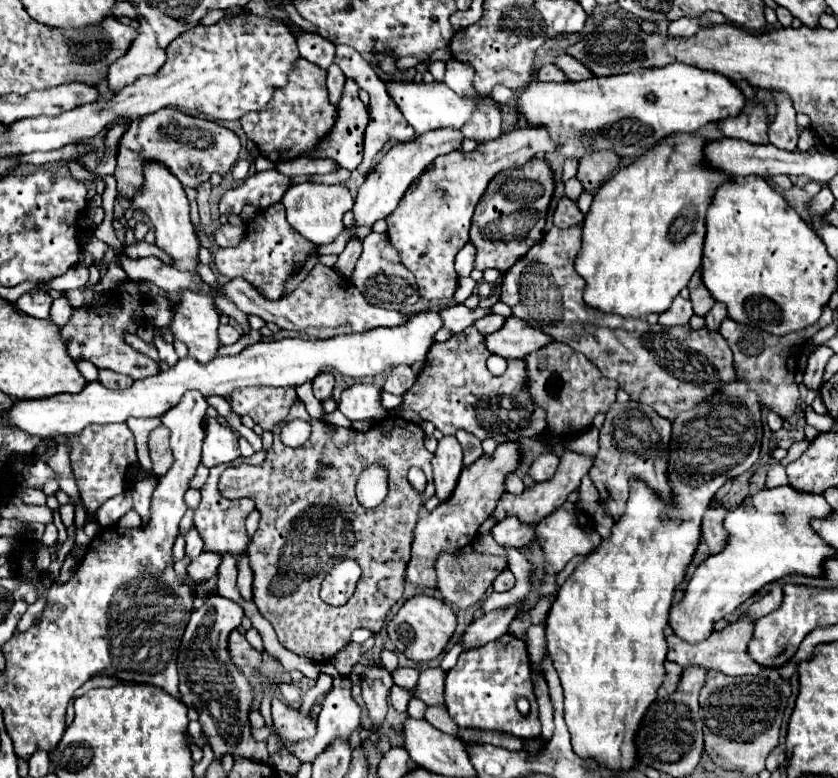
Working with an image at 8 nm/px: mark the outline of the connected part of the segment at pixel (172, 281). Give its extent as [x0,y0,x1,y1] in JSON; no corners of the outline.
[116,252,192,294]

